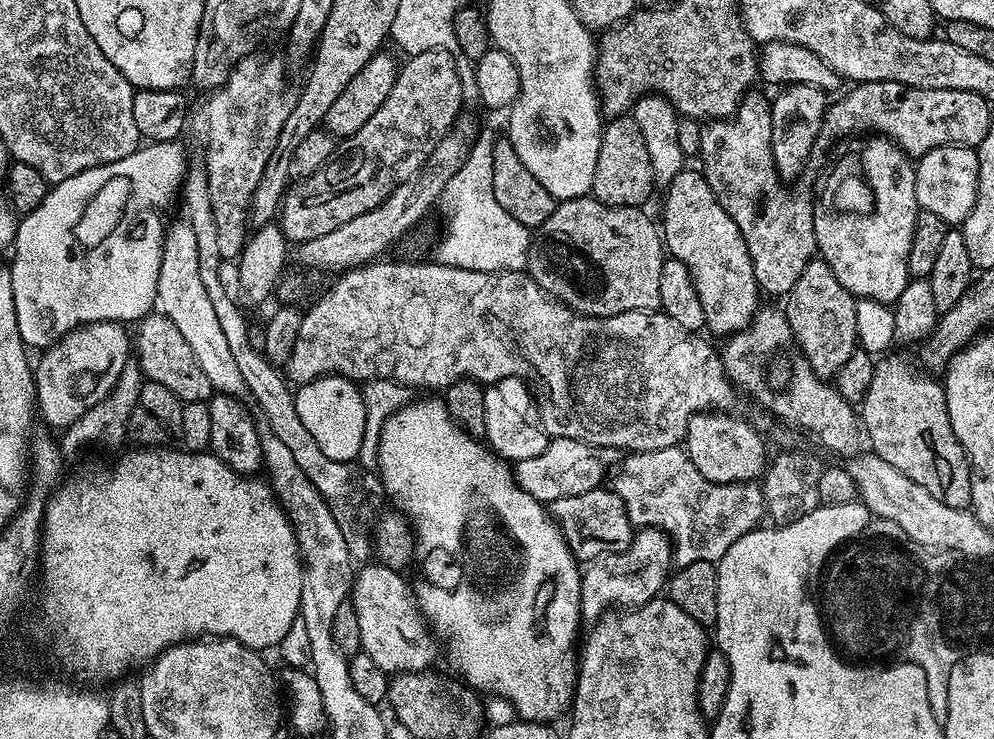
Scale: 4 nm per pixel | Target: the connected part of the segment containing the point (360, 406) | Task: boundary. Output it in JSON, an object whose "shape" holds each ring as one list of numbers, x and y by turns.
{"shape":[[319,376,317,380,299,385,294,395,302,426,306,426,314,442,324,440,322,454,343,464,355,461,366,434,368,405,364,402,363,391,346,376]]}

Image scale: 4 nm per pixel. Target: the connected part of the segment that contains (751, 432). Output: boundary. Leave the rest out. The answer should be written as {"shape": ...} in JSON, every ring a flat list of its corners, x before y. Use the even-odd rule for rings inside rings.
{"shape":[[709,410,692,416,686,437,687,454,698,474,715,484,759,481,770,460,769,453,764,453,764,440,746,421,728,415,732,414,724,410]]}

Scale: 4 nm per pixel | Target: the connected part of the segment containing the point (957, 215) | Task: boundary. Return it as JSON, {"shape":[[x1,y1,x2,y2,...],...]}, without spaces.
{"shape":[[943,144,919,157,916,170,916,200,923,211,938,214,949,226,963,225,974,210,978,194,978,154,976,149,961,144]]}

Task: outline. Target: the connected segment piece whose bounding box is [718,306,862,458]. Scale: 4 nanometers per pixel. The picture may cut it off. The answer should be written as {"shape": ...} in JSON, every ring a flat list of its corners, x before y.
{"shape":[[761,307,756,316,746,325,741,332,735,332,733,336,723,341,724,349,719,349,718,355,724,363,724,373,732,382,733,389,745,392,756,404,761,404,772,416,777,416,784,424,792,428,801,428,809,432,818,443,840,456,852,458,861,451,862,428,858,423,858,412,853,405,848,404,839,390,827,379,814,374,810,362,802,354,802,350,796,345,794,334,790,330,790,322,785,318,779,307]]}

